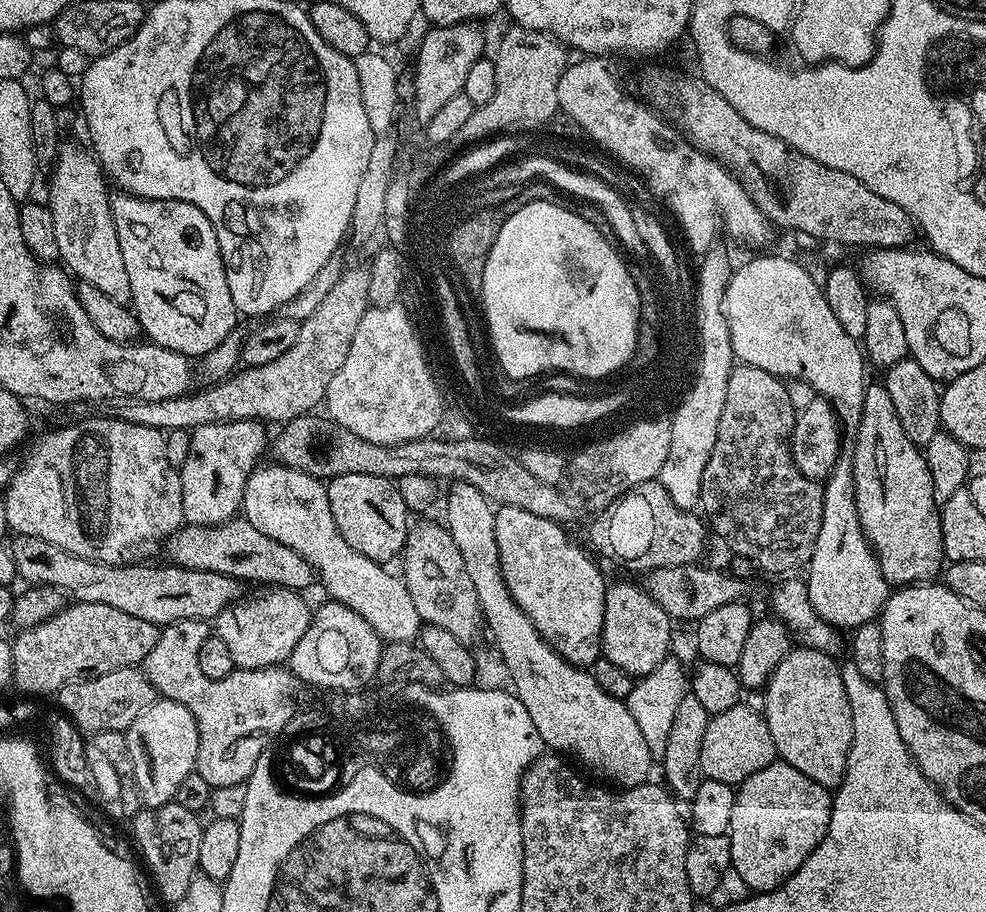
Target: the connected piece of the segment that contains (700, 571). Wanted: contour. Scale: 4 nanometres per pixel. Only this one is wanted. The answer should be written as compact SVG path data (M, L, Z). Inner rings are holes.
M699 563L683 564L682 566L666 566L655 568L653 572L647 573L646 587L648 593L666 610L666 614L673 621L689 620L695 622L701 620L710 610L718 610L718 606L726 606L735 600L743 601L744 595L750 586L748 580L739 580L729 575L727 571L719 572L716 568L700 568Z

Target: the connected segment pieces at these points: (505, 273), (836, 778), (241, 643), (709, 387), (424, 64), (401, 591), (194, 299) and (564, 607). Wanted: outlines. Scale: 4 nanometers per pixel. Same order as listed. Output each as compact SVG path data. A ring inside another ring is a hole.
M546 199L543 204L533 203L533 206L528 207L522 214L513 216L511 222L504 228L504 233L496 239L496 253L489 259L488 296L484 299L484 309L486 310L486 318L490 318L490 334L493 342L496 343L498 358L504 360L504 368L510 369L512 376L528 374L532 377L536 373L536 368L546 368L552 365L554 362L552 344L568 344L566 363L574 370L574 376L577 378L589 376L592 382L611 377L621 371L621 368L632 358L640 326L641 306L638 290L636 289L636 276L633 270L631 272L624 265L625 257L618 251L617 245L607 235L605 236L586 217L579 216L578 213L571 212L570 209L563 208L562 205L554 204L554 202Z
M793 647L778 662L762 692L764 720L770 726L777 757L829 790L839 788L844 780L854 738L852 707L846 698L846 686L842 686L841 665L832 660L827 652Z
M269 587L261 592L261 596L237 600L214 621L214 634L230 649L237 668L274 668L291 661L294 646L306 634L314 615L299 591Z
M716 250L709 251L700 264L698 284L702 288L702 326L704 327L704 369L697 374L692 388L685 394L670 438L670 450L658 477L660 484L674 498L674 506L692 510L700 503L702 470L710 462L710 450L718 438L718 422L722 422L722 406L726 406L726 382L734 367L730 330L724 308L730 265Z
M476 22L456 24L453 28L429 27L428 36L420 40L420 76L413 75L414 93L411 105L420 108L421 123L430 122L430 118L449 100L464 91L466 86L466 70L474 66L485 55L484 32Z
M271 462L263 468L257 467L248 475L242 516L250 522L250 526L262 530L262 534L274 538L274 542L282 542L282 546L290 546L290 550L298 550L306 562L310 562L313 573L324 583L324 588L331 599L339 604L350 606L354 614L360 614L366 622L380 635L381 641L393 644L394 642L412 642L417 639L422 627L422 621L414 601L410 599L410 590L406 590L403 579L396 576L382 564L375 564L370 558L358 554L358 550L350 550L346 538L338 534L338 526L334 522L334 514L330 514L330 498L328 489L315 476L287 468L285 464Z
M116 195L111 197L114 230L118 230L118 246L122 246L130 277L130 304L143 335L159 348L203 358L238 327L238 313L224 269L226 256L210 218L198 206L178 198L144 200Z
M505 504L499 505L494 522L500 570L516 605L529 616L540 637L551 644L563 660L569 660L576 668L588 670L602 656L600 635L606 579L595 564L597 561L564 532L567 531L563 524Z

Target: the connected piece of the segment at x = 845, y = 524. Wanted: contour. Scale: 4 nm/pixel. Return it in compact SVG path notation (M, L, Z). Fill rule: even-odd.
M851 459L837 460L822 487L822 526L818 526L818 542L814 542L814 554L806 565L810 602L827 624L833 624L838 630L854 630L879 617L884 611L890 585L858 522Z

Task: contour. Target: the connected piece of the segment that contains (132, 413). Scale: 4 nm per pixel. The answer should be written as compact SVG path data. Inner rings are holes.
M345 267L341 271L338 282L334 282L334 286L330 289L330 294L326 294L326 298L322 298L318 310L314 310L314 314L310 314L310 318L300 321L298 339L294 342L294 346L290 346L290 350L286 350L286 354L274 358L274 362L266 362L266 366L254 366L253 368L241 367L233 372L228 379L204 386L208 388L202 389L201 392L192 390L182 396L162 398L158 402L125 400L115 405L115 419L134 422L134 426L150 426L157 428L162 433L171 434L171 432L180 432L183 428L191 430L207 424L221 424L226 420L259 420L261 422L280 420L279 422L287 422L299 416L307 416L313 410L319 409L316 407L321 407L324 404L324 395L334 374L338 374L342 362L346 362L346 354L350 354L350 342L354 342L354 330L358 330L358 322L362 322L362 314L366 314L366 310L370 307L369 294L370 274L367 267Z

